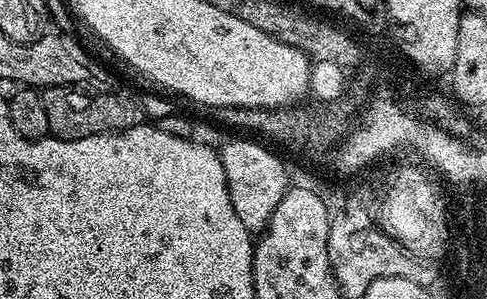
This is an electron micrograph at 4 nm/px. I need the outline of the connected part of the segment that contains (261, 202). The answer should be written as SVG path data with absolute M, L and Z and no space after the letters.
M234 138L224 143L220 146L220 157L224 164L228 196L232 200L232 208L236 208L236 216L240 216L240 224L251 232L265 230L272 220L272 212L276 212L276 204L280 204L292 182L286 175L285 164L268 147L249 142L246 138Z

